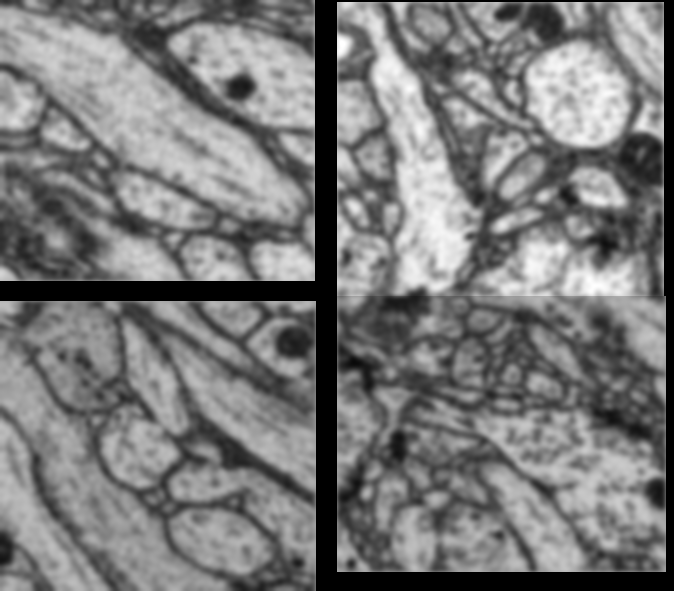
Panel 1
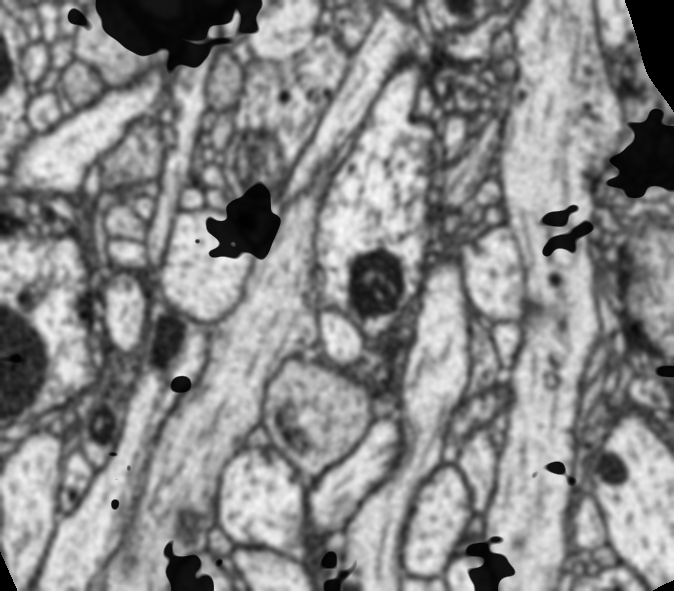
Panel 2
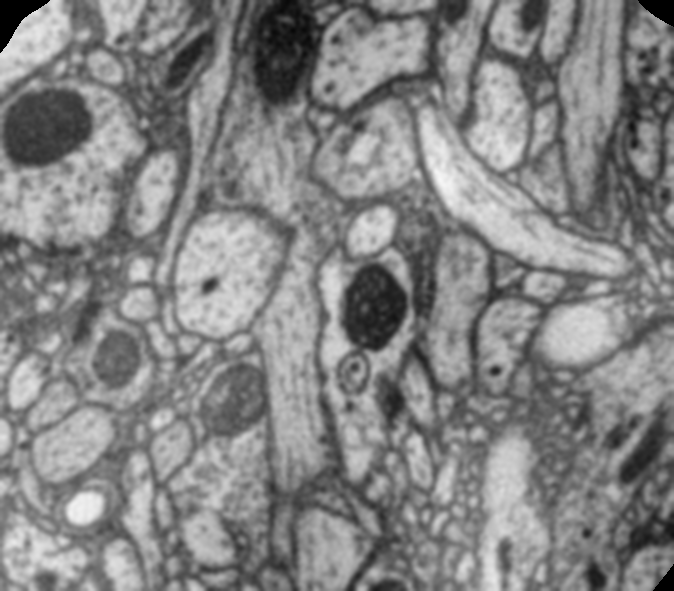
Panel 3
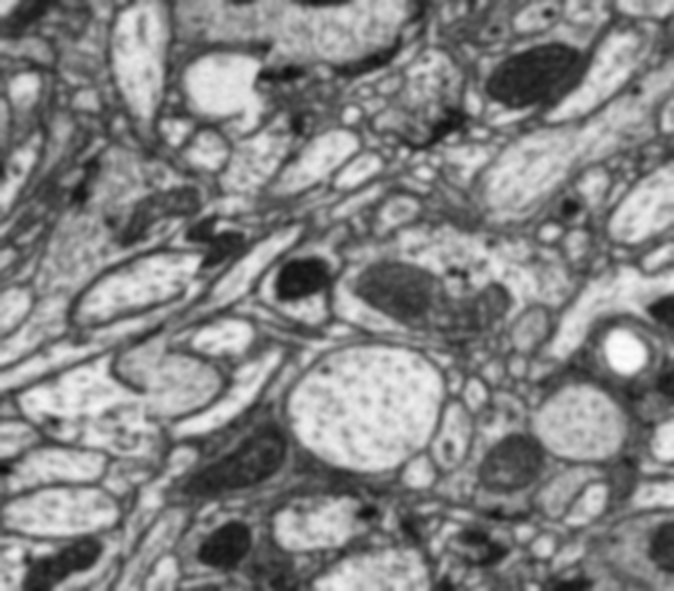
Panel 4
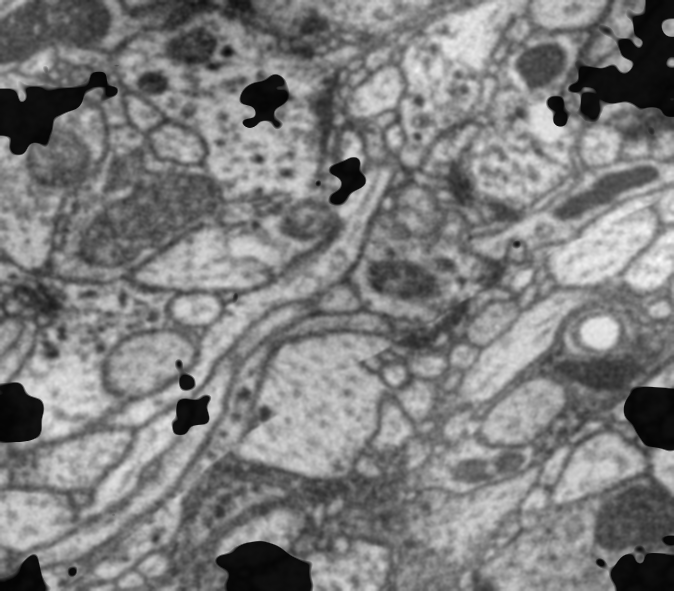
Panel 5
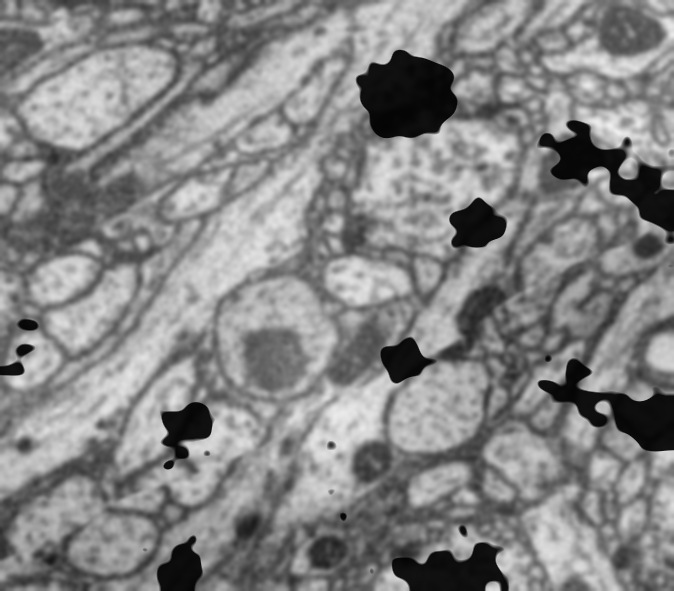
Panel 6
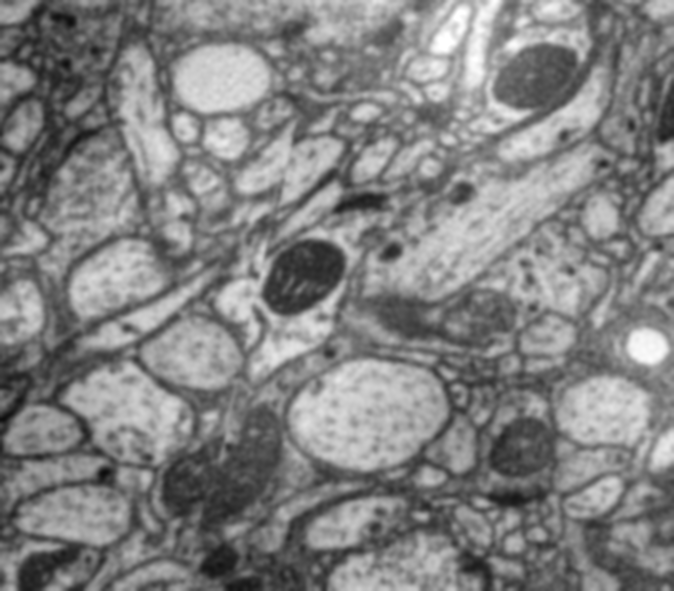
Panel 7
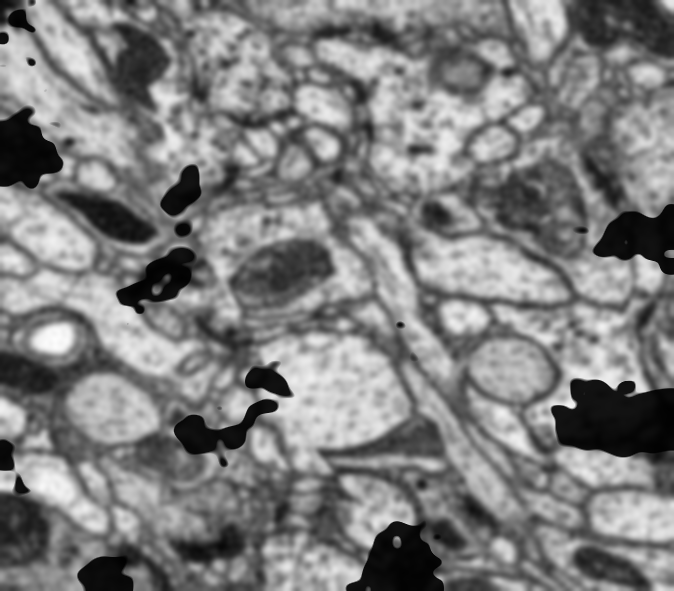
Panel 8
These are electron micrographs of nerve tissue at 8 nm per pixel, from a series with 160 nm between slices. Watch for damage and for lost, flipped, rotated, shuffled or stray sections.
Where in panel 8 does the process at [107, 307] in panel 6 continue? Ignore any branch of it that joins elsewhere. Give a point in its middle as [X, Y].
[479, 266]

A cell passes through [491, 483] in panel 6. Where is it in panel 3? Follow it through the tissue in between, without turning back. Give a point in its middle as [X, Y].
[139, 304]

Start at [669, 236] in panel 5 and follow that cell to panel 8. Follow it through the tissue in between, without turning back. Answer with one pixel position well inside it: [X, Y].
[3, 258]

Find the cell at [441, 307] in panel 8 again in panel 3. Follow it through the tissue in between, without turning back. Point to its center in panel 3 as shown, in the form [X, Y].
[372, 230]

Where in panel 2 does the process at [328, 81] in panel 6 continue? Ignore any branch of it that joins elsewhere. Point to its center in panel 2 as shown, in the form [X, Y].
[492, 278]

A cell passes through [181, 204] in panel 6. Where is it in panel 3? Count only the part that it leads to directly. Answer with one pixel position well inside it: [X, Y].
[544, 122]

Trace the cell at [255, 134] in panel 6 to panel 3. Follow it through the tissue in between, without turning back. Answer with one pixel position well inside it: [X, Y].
[543, 285]

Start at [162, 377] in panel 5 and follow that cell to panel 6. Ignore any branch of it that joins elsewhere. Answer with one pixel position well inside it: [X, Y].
[270, 335]

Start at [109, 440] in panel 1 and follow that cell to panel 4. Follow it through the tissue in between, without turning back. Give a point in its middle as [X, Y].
[84, 408]

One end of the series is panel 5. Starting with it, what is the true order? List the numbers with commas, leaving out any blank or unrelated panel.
5, 8, 4, 7, 3, 2, 1, 6

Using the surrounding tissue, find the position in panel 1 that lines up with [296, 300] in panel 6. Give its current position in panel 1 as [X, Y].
[34, 311]

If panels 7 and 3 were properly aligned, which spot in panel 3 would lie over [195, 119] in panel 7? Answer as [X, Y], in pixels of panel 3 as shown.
[564, 291]

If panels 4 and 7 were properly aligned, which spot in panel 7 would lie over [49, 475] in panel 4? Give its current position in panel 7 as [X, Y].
[51, 474]

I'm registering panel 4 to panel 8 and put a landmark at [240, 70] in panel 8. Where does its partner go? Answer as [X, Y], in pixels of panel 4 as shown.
[416, 105]

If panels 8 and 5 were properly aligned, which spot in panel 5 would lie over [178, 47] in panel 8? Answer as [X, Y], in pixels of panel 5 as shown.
[502, 49]

